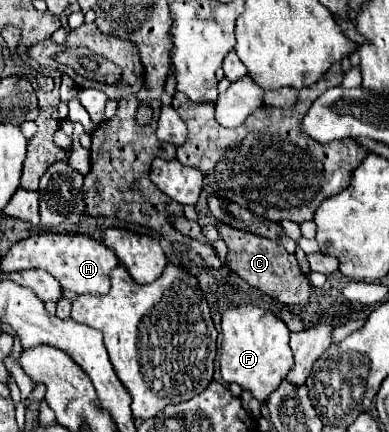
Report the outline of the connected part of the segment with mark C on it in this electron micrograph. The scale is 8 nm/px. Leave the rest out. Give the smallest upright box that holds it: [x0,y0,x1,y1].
[216,224,310,304]

